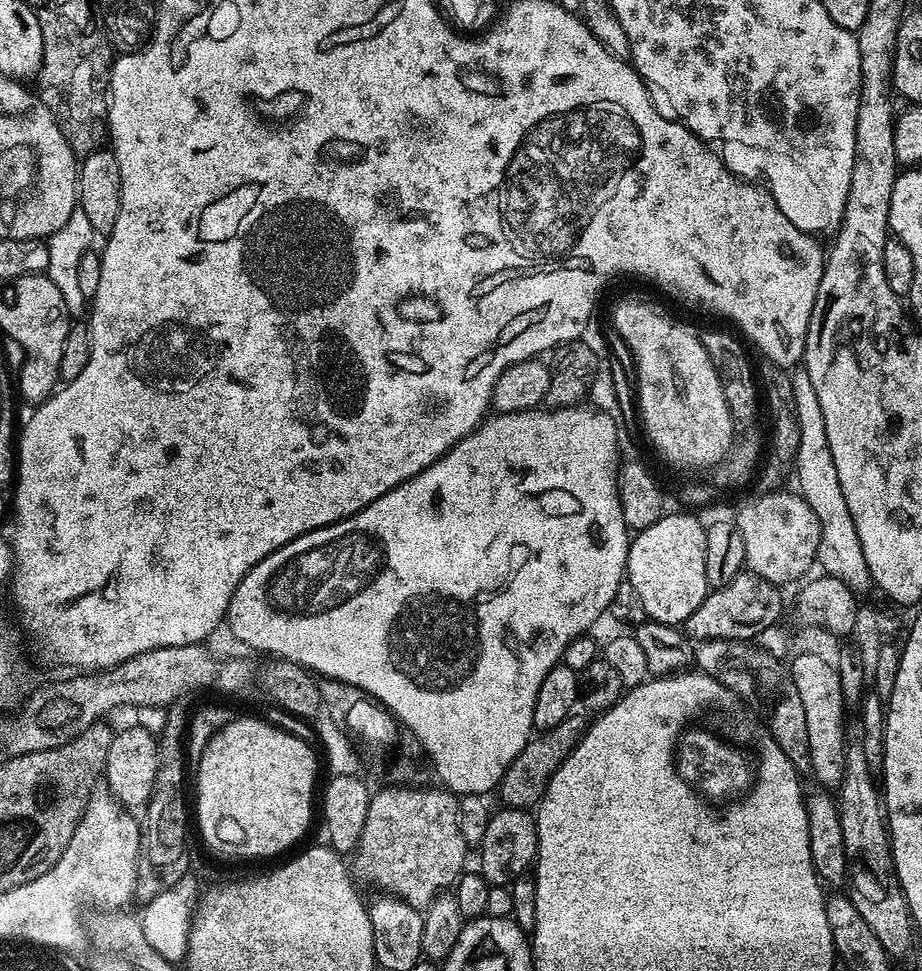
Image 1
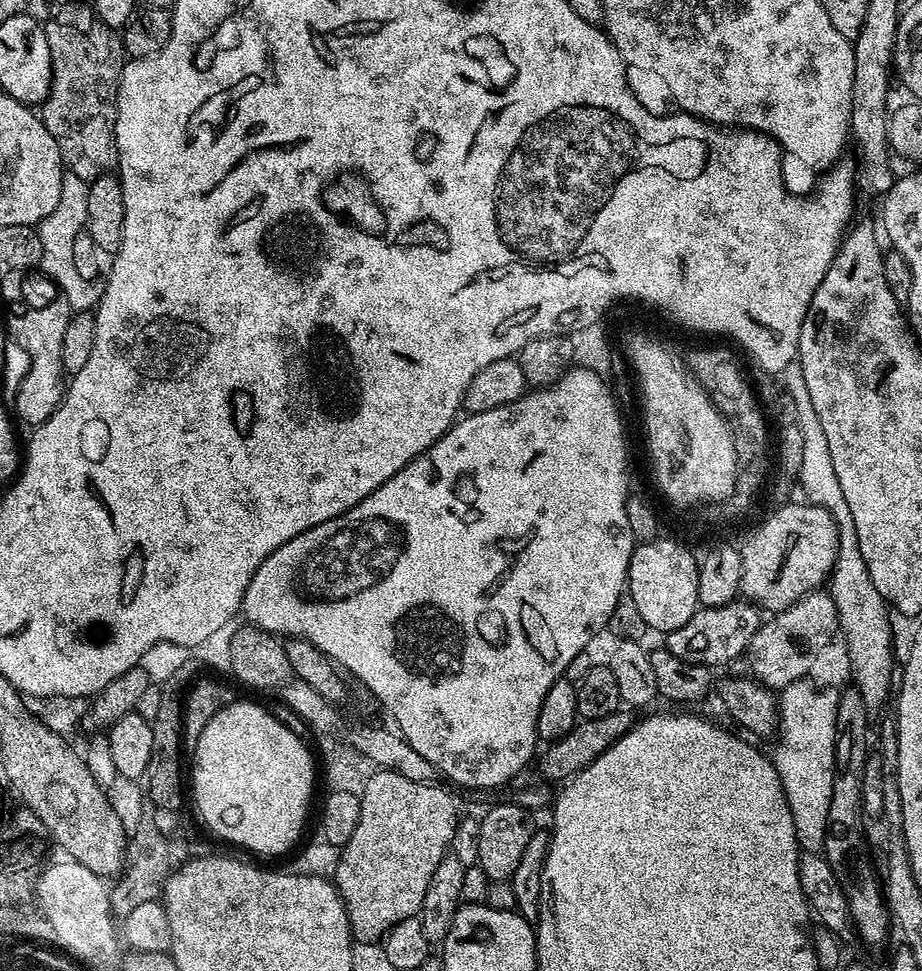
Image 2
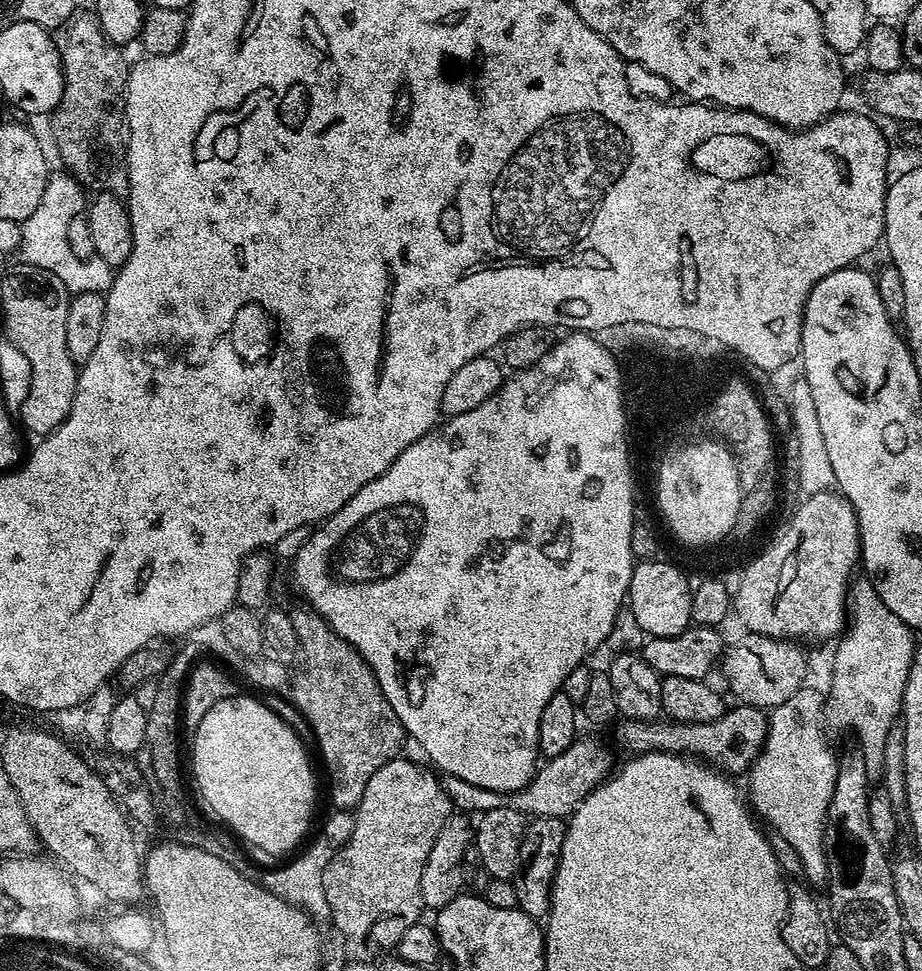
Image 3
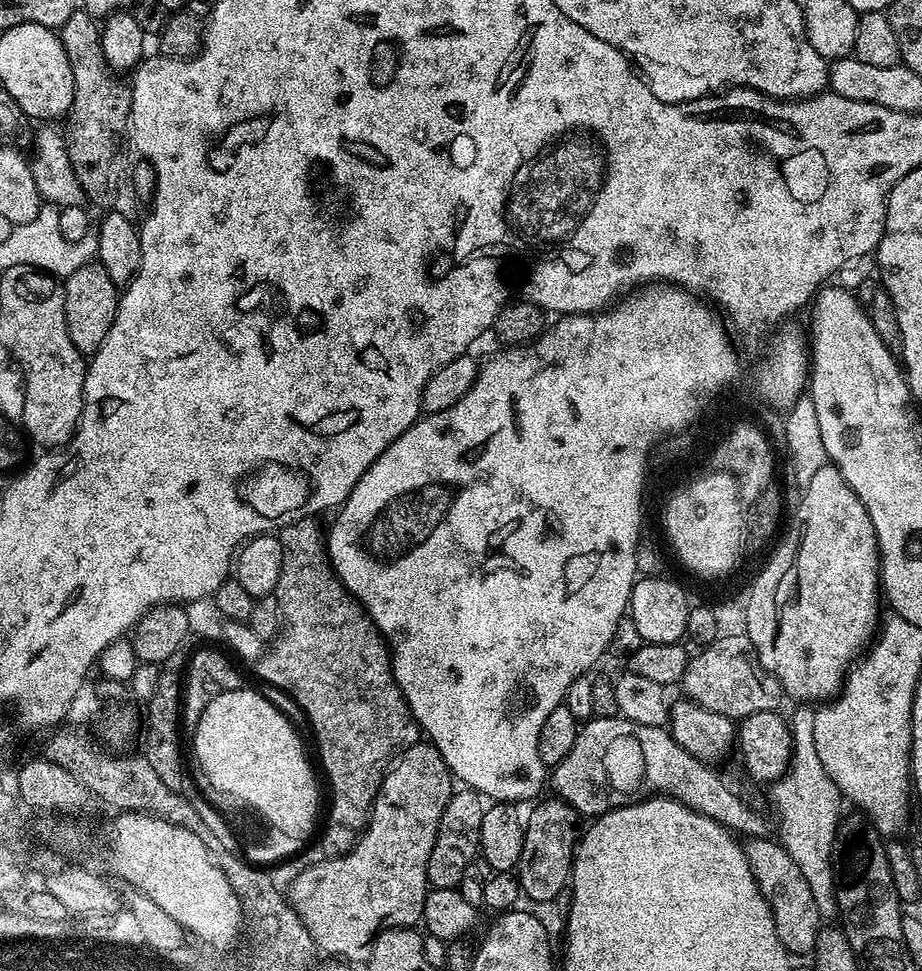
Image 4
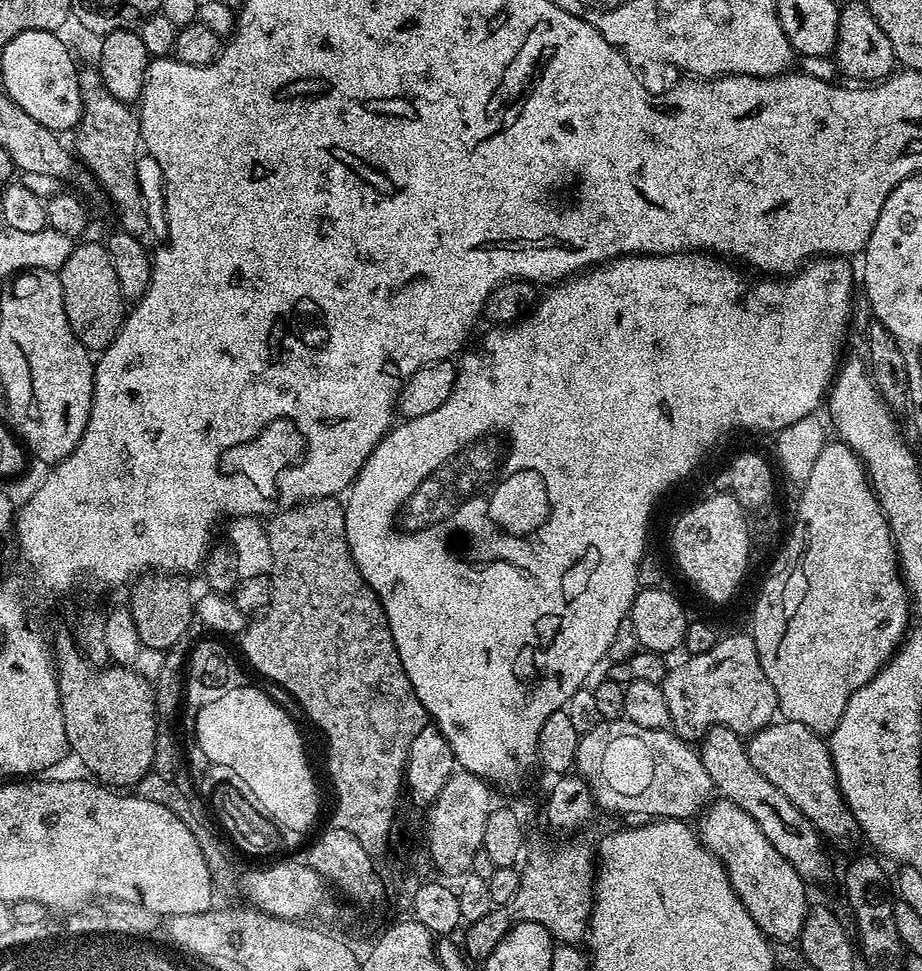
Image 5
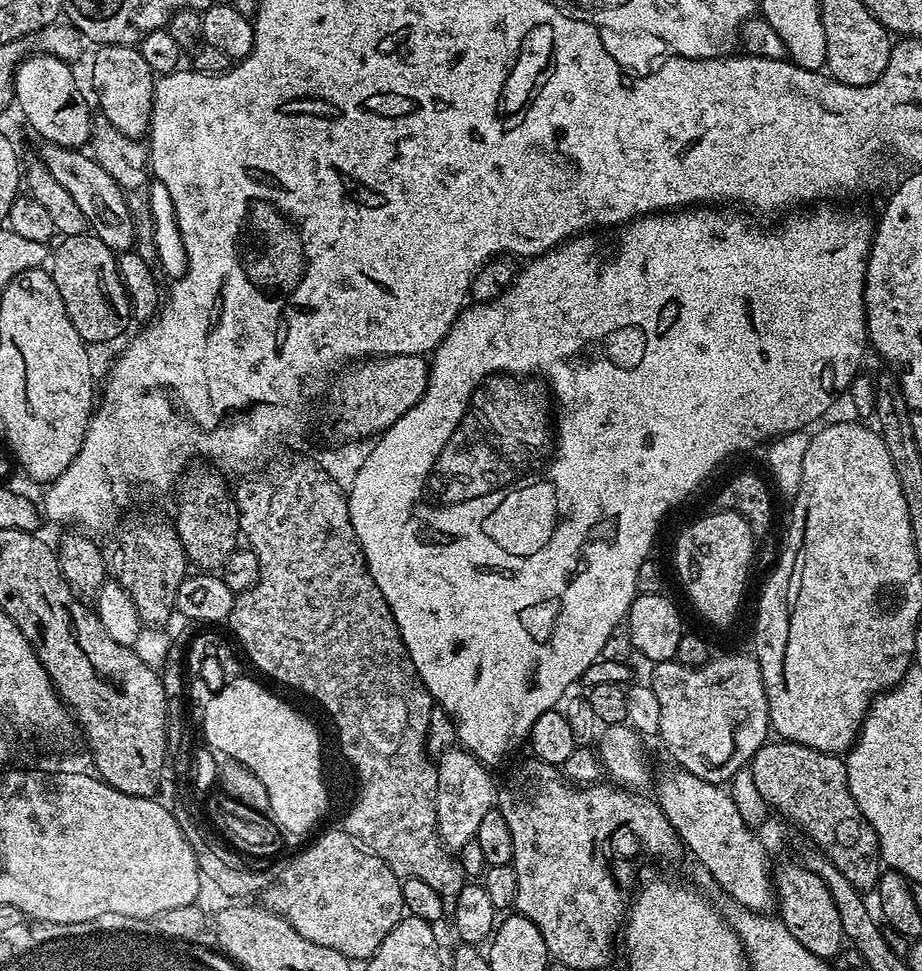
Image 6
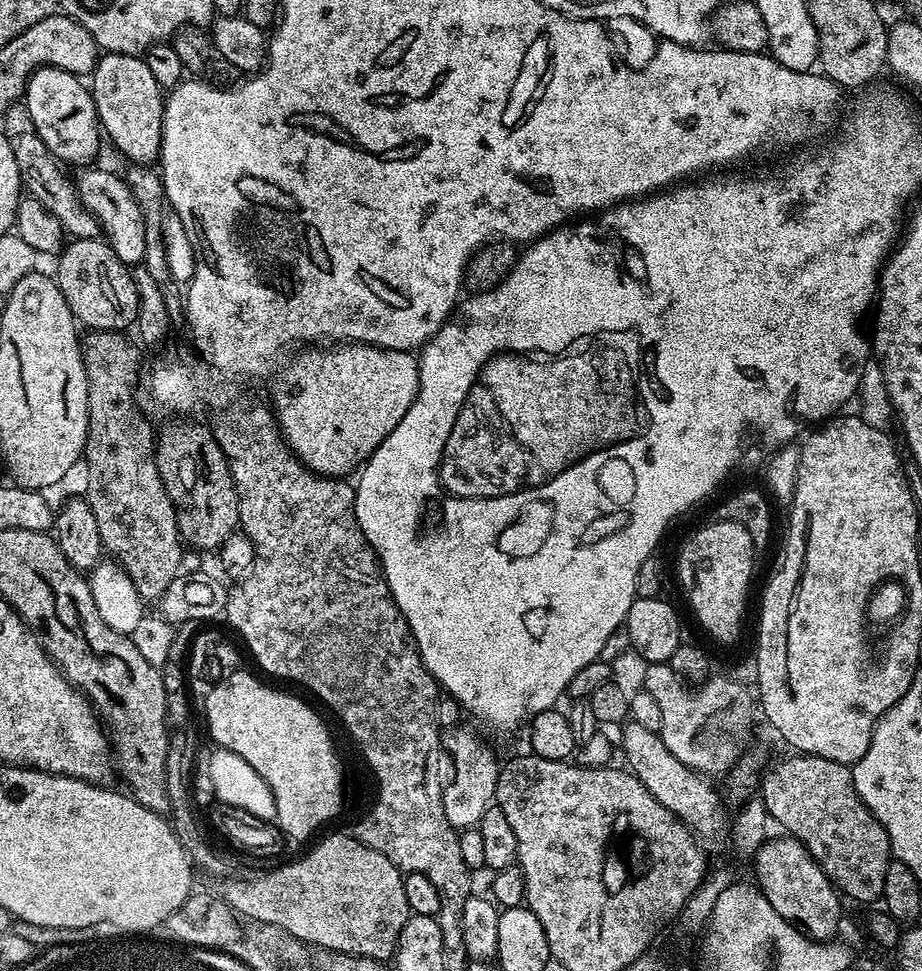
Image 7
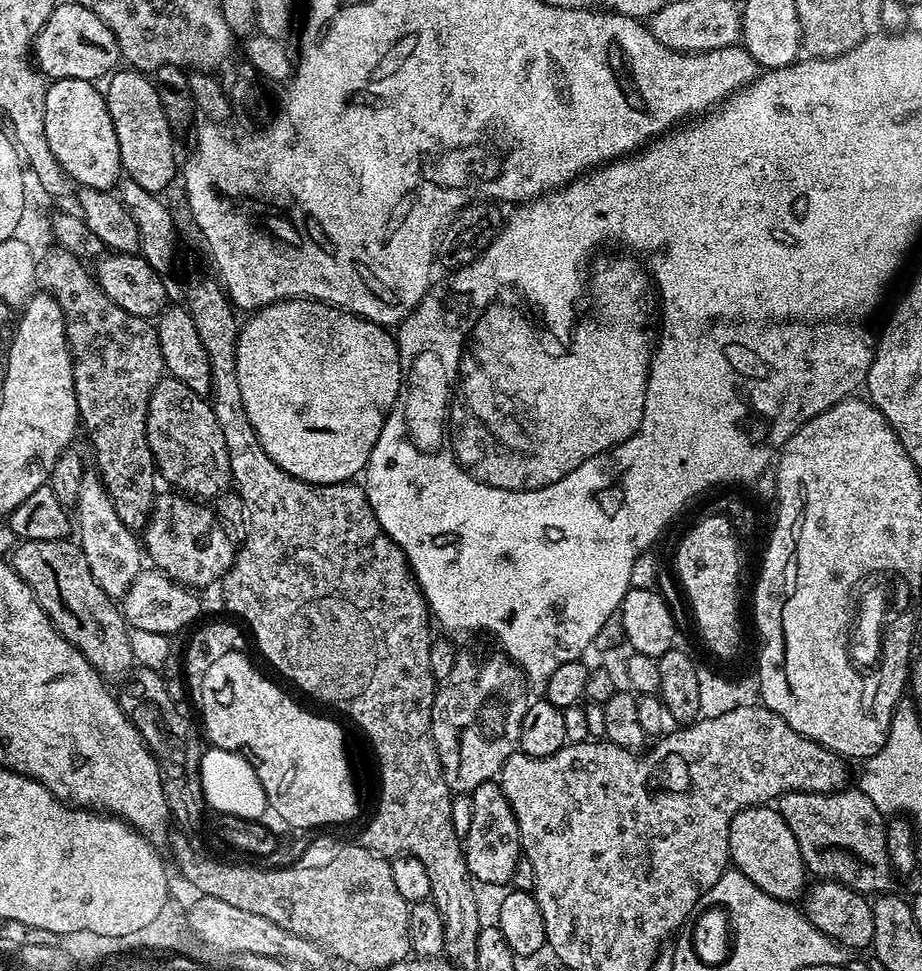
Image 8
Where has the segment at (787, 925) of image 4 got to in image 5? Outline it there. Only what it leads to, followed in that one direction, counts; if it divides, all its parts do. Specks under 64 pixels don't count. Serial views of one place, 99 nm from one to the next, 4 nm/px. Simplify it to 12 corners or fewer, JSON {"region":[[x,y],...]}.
{"region":[[713,801],[700,843],[764,936],[795,943],[807,883],[750,814]]}

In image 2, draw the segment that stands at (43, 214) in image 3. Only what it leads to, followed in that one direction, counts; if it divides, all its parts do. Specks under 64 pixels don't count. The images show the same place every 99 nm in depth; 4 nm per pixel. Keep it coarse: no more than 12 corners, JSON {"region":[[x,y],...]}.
{"region":[[65,171],[62,198],[38,225],[39,267],[73,313],[92,312],[99,279],[74,266],[89,181]]}

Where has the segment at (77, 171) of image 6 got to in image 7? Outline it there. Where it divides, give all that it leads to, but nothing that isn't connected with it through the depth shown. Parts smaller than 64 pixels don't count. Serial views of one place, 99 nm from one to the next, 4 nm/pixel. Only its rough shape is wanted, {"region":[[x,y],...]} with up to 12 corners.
{"region":[[89,167],[76,191],[122,263],[147,250],[144,214],[123,175]]}

